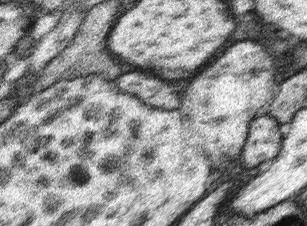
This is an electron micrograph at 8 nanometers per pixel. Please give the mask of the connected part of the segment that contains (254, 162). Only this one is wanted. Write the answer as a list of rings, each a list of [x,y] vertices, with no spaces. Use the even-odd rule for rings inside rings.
[[[271,114],[254,118],[250,123],[248,138],[237,163],[251,169],[272,160],[279,155],[283,136],[279,131],[280,123]]]

